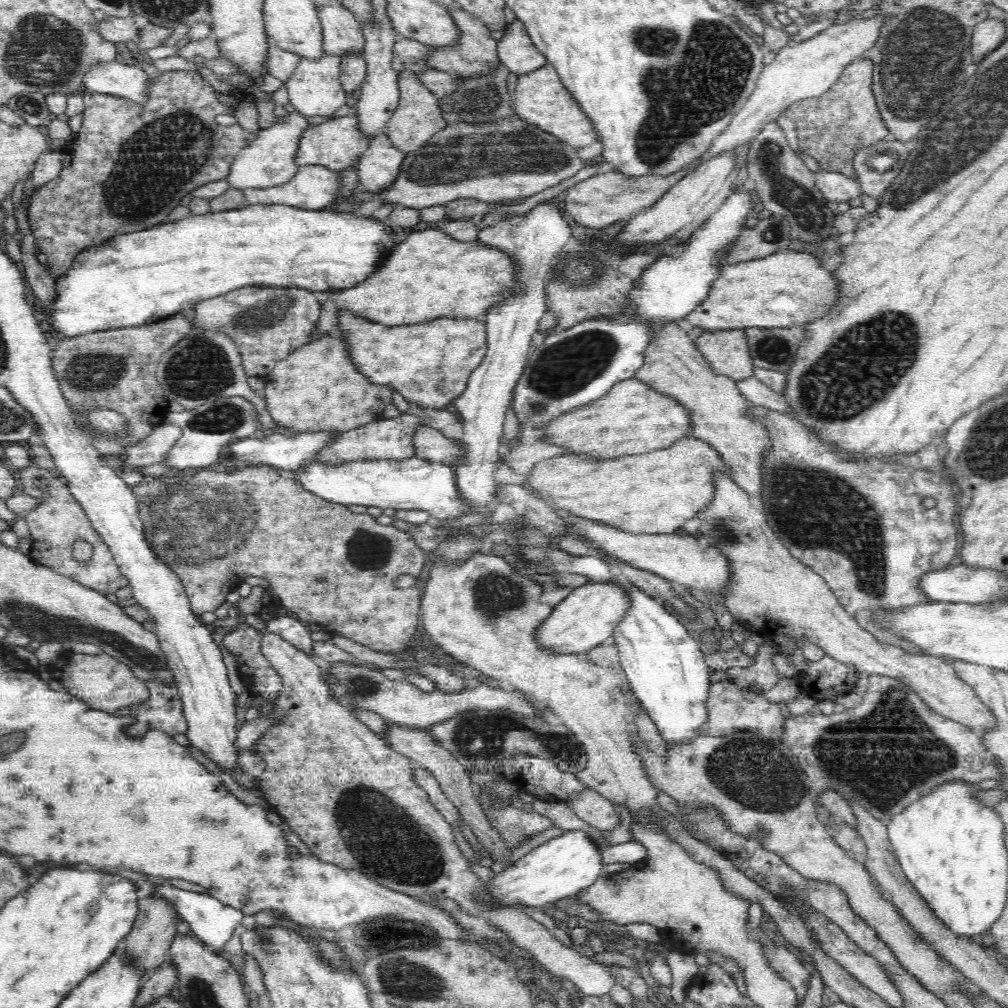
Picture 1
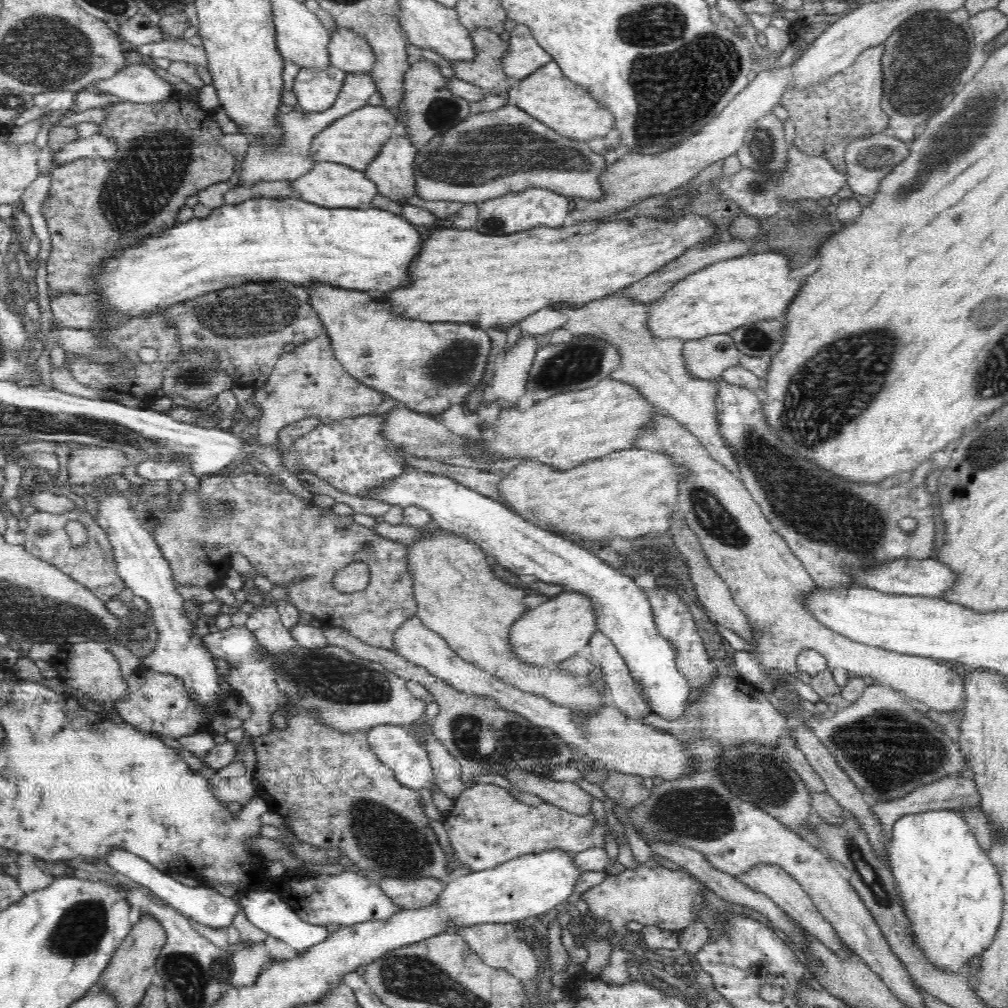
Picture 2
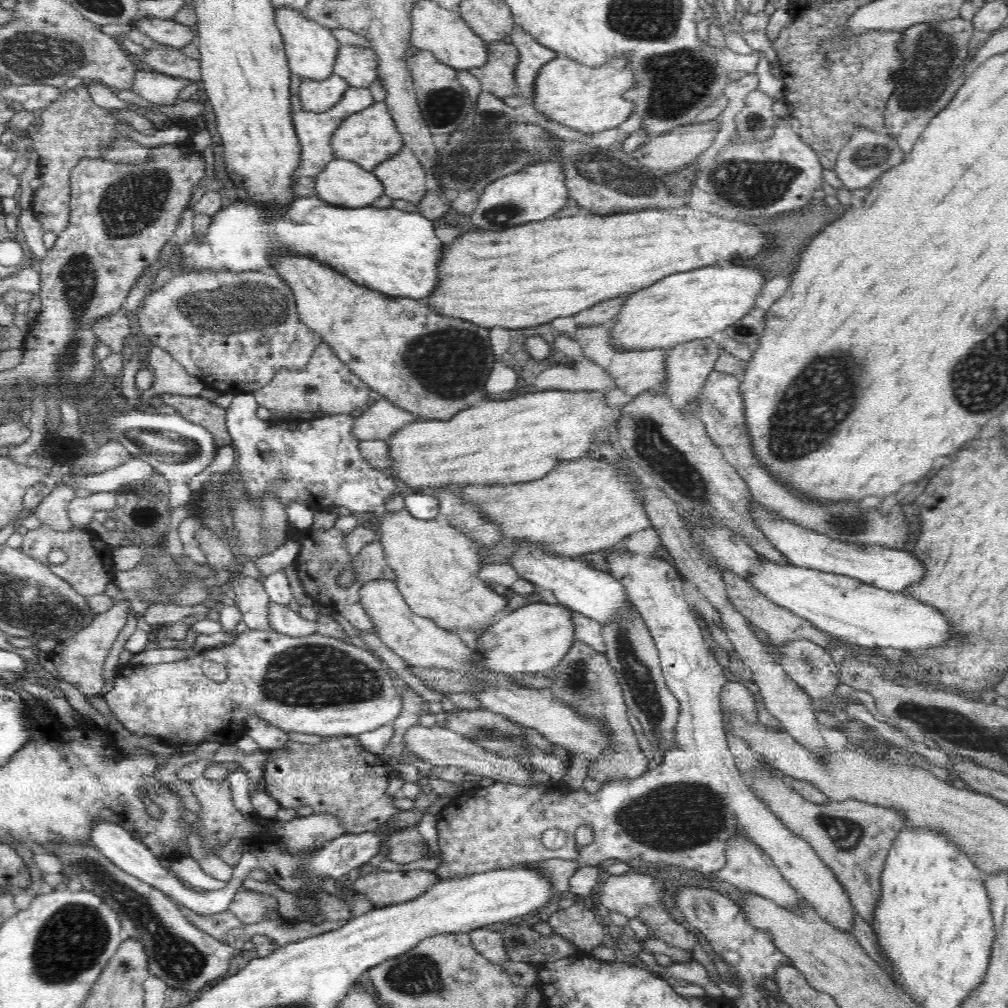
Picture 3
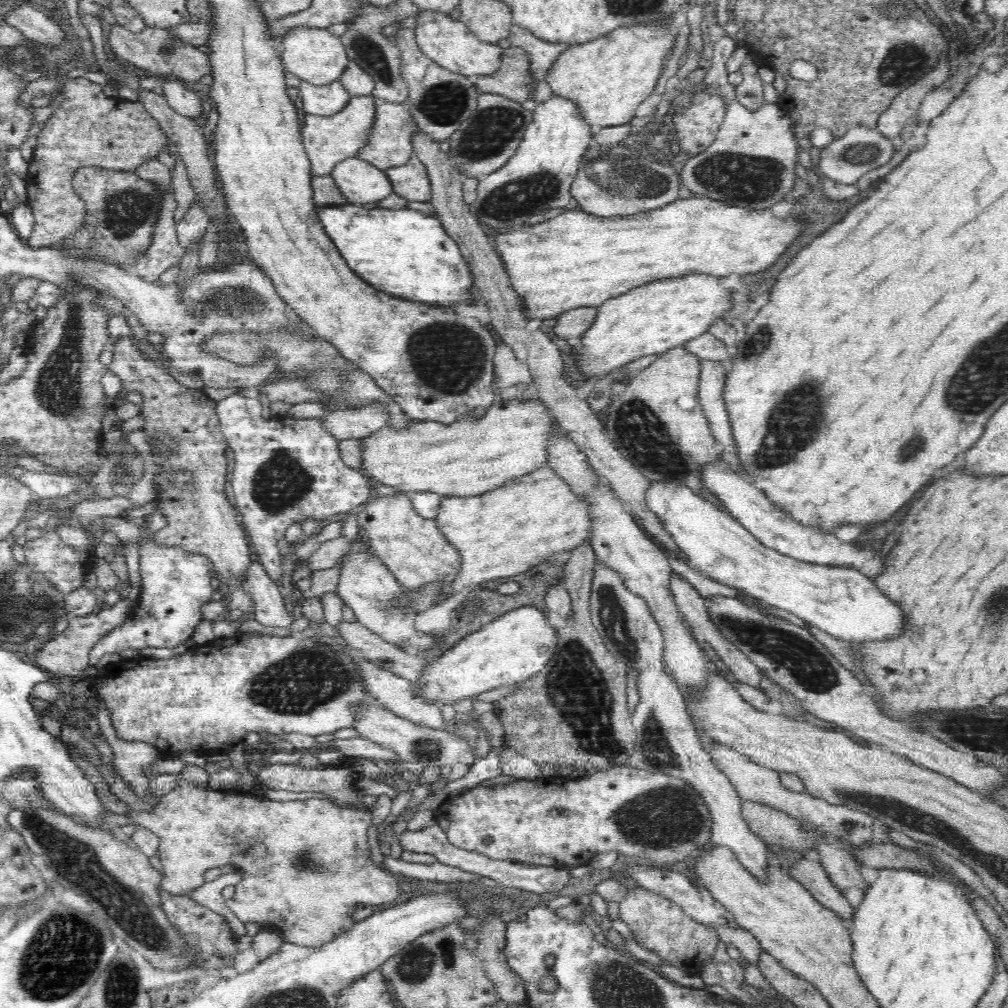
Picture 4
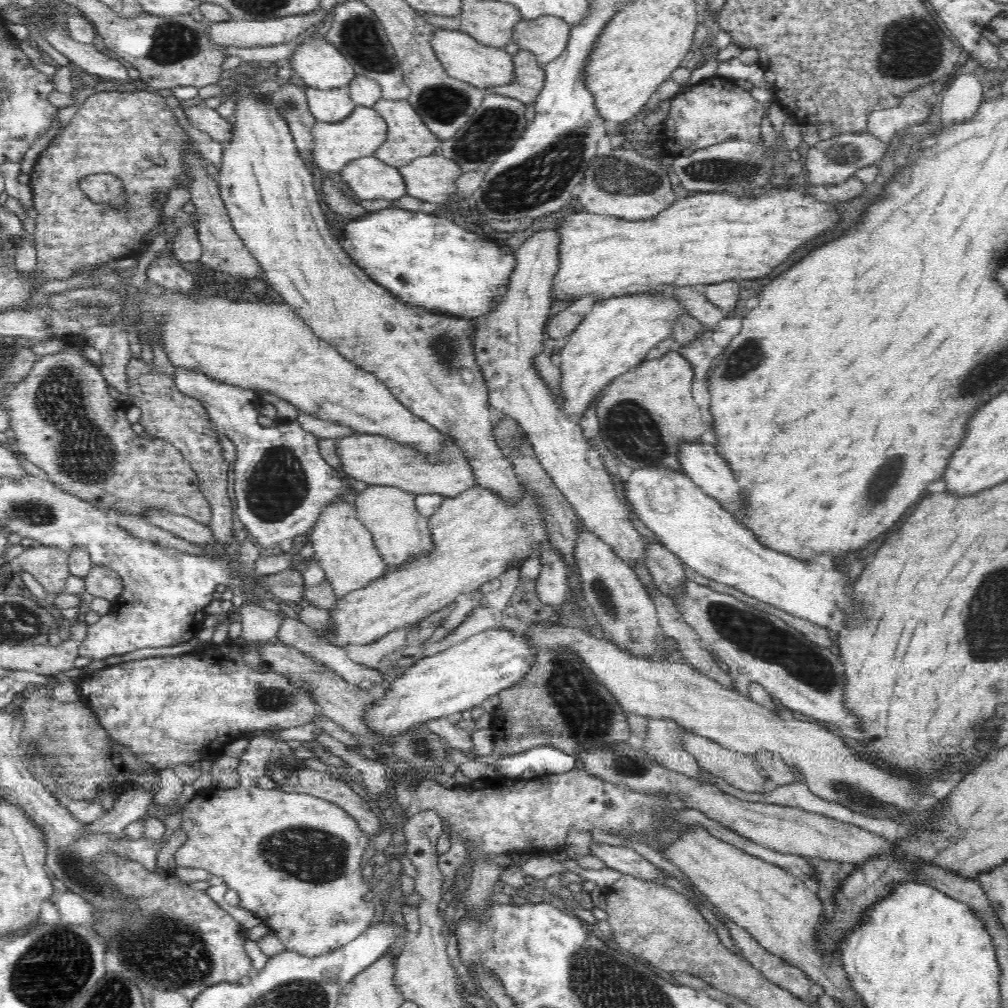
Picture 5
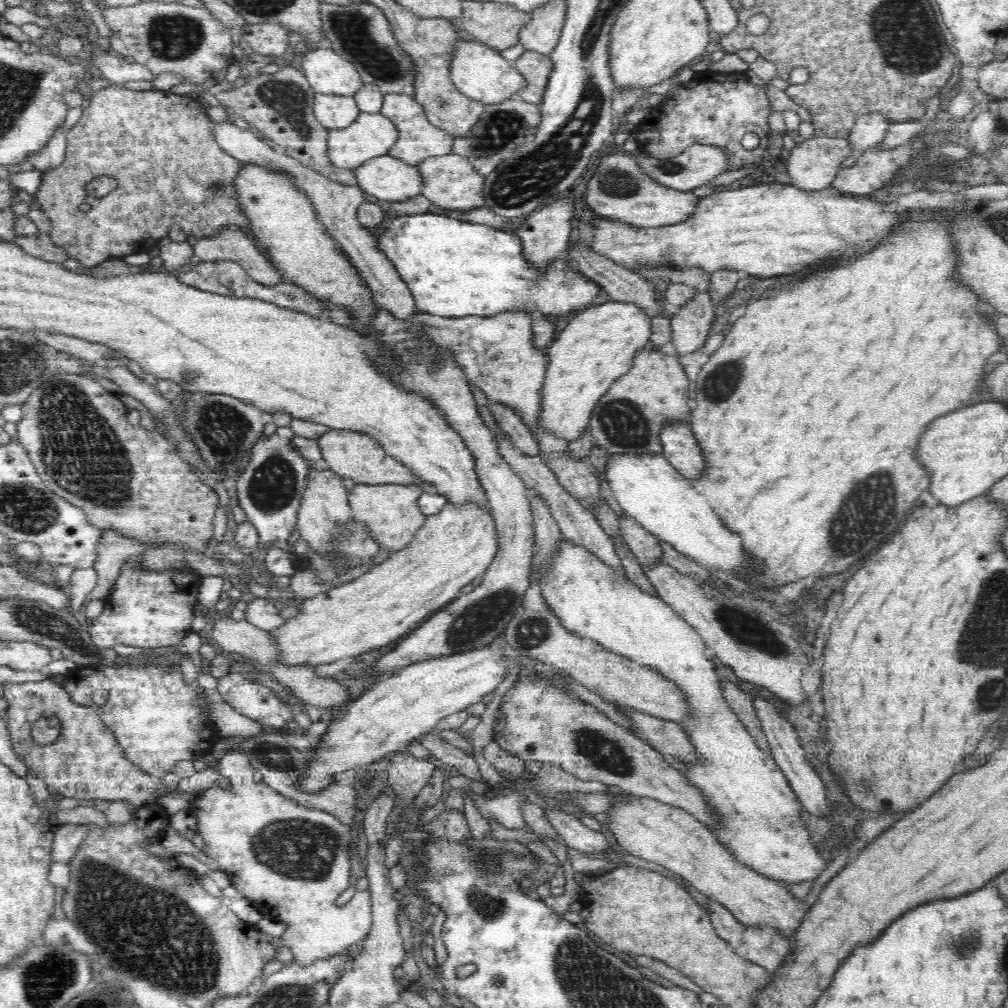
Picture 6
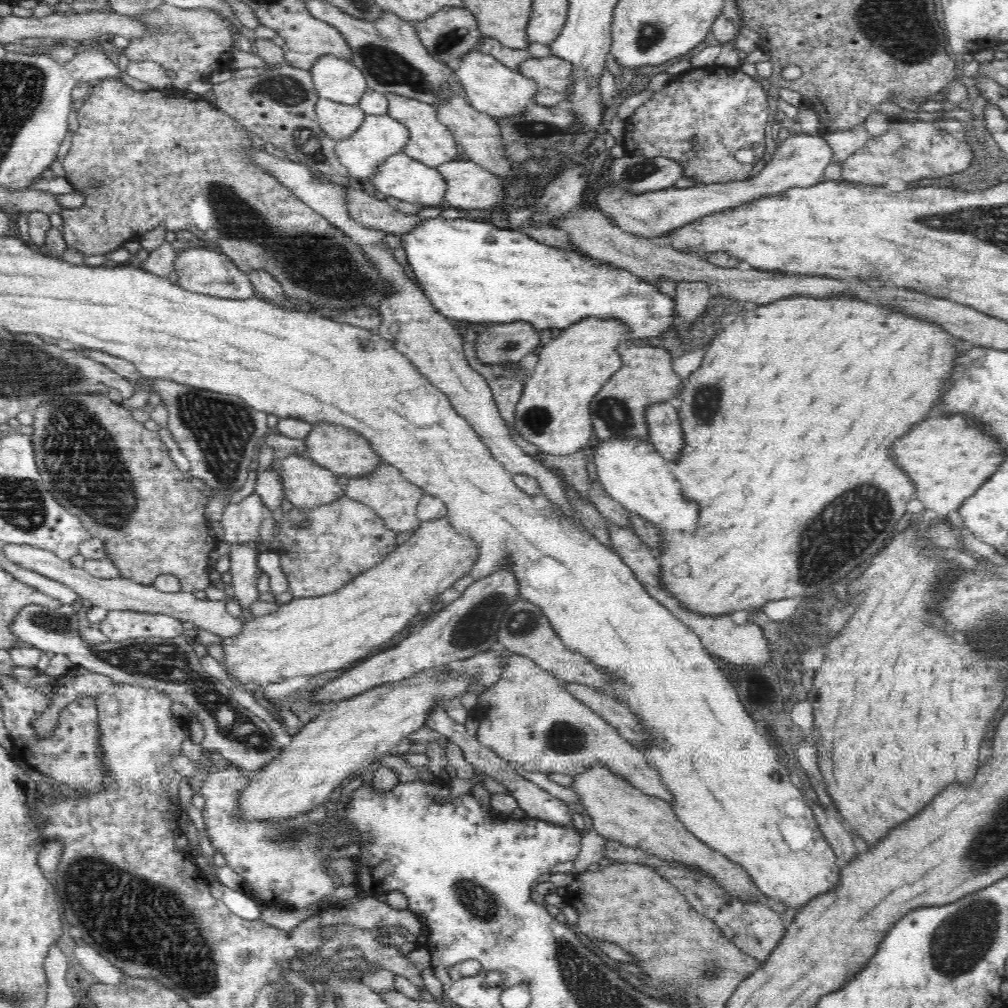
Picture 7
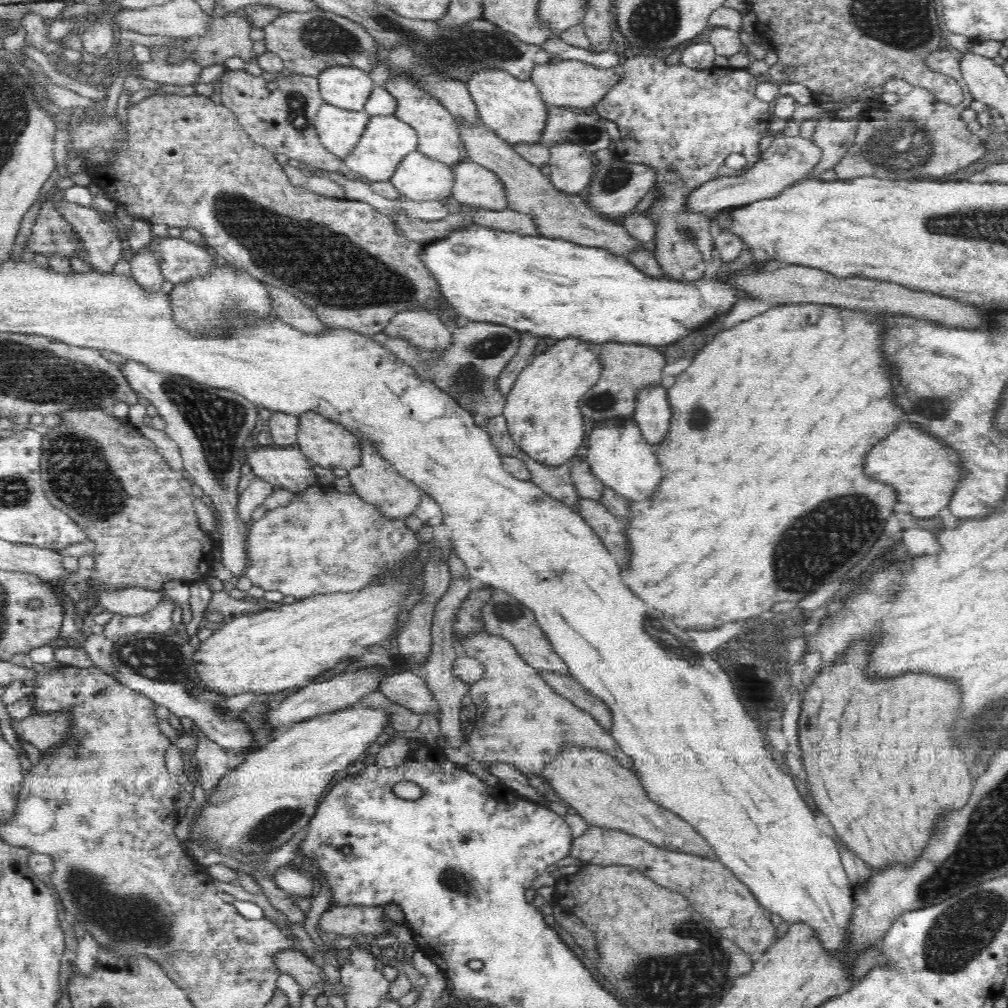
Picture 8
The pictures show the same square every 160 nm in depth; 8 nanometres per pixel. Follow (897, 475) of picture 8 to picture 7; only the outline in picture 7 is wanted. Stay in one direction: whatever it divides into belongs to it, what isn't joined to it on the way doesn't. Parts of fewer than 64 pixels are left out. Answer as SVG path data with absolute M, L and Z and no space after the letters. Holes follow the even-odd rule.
M965 416L920 422L892 446L892 452L904 474L914 482L914 496L922 500L925 509L932 509L938 516L956 511L962 501L972 496L995 472L1003 459L997 442L981 434L978 426Z

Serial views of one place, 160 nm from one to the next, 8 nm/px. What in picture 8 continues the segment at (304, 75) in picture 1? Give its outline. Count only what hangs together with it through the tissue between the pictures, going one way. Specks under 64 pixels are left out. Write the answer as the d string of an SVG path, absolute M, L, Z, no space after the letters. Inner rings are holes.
M324 103L315 117L315 128L322 146L342 162L352 154L370 118L365 111L344 110Z

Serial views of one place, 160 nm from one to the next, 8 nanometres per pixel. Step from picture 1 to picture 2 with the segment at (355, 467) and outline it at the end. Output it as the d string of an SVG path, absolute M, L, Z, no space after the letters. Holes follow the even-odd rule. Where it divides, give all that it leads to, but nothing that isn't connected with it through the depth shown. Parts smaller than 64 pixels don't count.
M406 469L402 475L396 478L396 483L390 486L386 492L382 492L377 499L387 502L390 506L396 505L402 508L415 504L428 512L432 525L462 535L462 537L478 544L486 552L492 564L506 568L518 576L526 575L533 580L538 579L539 582L562 586L566 592L590 599L599 631L614 643L620 656L623 656L633 681L644 685L648 701L652 703L650 708L654 709L653 714L660 715L664 720L678 720L684 716L689 707L690 695L687 694L687 684L684 677L676 669L675 652L670 643L658 634L658 630L655 630L654 615L647 597L642 595L642 590L636 587L632 579L624 576L623 571L610 567L597 558L592 551L576 544L576 542L564 539L558 534L543 531L535 527L534 524L526 522L526 520L519 518L518 514L514 514L514 511L510 510L508 506L504 506L502 502L478 494L475 490L440 474Z

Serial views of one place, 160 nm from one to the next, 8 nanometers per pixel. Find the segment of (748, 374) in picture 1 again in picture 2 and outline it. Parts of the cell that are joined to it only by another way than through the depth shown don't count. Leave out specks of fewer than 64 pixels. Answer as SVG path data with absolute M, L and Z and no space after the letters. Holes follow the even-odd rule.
M728 333L685 340L682 346L683 366L687 374L696 379L718 379L726 368L738 364L740 355Z

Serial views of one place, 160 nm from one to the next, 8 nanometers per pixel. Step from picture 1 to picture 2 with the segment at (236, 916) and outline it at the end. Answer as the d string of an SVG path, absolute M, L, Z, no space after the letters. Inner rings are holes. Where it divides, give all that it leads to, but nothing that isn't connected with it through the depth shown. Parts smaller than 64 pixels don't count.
M112 845L111 849L105 854L105 860L108 866L112 866L114 872L120 872L124 876L128 876L138 882L138 884L149 888L156 896L170 904L172 908L184 913L188 918L192 918L210 929L222 928L222 926L230 926L234 916L238 914L238 904L227 896L222 896L222 893L216 894L213 887L190 887L176 881L170 877L169 873L163 873L161 869L154 868L148 860L144 860L140 856L136 856L126 848L121 848L120 845Z

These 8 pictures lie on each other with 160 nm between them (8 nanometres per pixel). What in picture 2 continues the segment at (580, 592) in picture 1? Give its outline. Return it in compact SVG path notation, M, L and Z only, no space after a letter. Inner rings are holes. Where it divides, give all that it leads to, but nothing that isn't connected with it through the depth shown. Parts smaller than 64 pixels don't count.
M564 591L559 596L523 613L507 630L509 650L520 663L534 668L560 664L574 655L584 653L590 638L599 630L596 625L592 603L582 595Z

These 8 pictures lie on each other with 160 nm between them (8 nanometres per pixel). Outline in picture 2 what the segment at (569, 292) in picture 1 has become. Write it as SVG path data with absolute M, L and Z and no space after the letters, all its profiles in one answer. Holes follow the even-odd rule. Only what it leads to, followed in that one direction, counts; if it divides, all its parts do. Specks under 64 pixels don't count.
M622 291L605 296L582 307L558 309L568 317L563 329L574 336L598 338L607 342L619 356L619 365L611 370L609 378L620 383L626 383L638 390L646 402L674 417L686 427L702 446L710 452L710 456L725 465L730 472L742 481L742 477L735 466L734 455L723 444L717 430L718 410L715 410L715 380L691 378L683 366L682 346L684 339L651 338L643 322L647 312L646 303L626 297Z

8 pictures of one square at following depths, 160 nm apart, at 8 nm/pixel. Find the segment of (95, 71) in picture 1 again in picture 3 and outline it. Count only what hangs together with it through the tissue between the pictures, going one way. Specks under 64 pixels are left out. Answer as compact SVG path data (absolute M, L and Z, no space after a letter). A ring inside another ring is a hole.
M138 71L137 80L133 87L138 96L148 102L158 105L173 105L180 103L180 92L191 82L186 78L172 77L156 71Z

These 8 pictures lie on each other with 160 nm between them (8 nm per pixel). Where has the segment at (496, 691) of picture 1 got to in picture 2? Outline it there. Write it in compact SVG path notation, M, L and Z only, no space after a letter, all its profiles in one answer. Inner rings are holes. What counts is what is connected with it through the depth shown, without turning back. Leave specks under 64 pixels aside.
M326 644L312 649L296 645L293 649L282 651L277 655L261 645L260 651L277 672L278 687L286 697L280 712L286 718L294 718L294 716L303 714L303 716L315 718L321 726L328 726L342 732L352 732L367 731L372 726L381 724L409 727L426 712L426 702L414 697L408 691L403 678L388 671L382 664L356 657L354 653L338 645Z

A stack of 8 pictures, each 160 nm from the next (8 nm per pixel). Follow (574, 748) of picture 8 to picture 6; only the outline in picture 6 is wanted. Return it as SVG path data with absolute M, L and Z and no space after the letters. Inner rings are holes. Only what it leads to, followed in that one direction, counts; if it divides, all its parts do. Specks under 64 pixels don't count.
M632 796L628 804L610 812L610 830L618 844L636 857L660 864L679 875L707 897L725 905L744 925L773 925L792 939L809 903L790 893L782 882L773 882L738 862L730 850L686 810L658 802L650 797Z

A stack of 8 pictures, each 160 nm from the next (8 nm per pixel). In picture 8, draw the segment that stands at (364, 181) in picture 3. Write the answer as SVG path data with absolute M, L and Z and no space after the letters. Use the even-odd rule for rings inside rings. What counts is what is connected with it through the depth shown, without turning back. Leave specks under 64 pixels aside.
M416 150L398 163L389 181L408 200L441 201L451 198L455 176L452 166Z

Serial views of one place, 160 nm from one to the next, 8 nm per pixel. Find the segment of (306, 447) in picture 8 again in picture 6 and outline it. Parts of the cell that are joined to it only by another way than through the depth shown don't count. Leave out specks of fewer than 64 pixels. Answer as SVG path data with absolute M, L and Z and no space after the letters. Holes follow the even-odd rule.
M332 429L320 435L317 441L322 457L329 464L330 470L342 478L351 478L357 484L370 485L413 483L421 485L424 493L436 492L434 486L415 478L412 471L407 470L406 466L403 466L394 457L387 455L379 446L379 442L368 435L350 430Z

